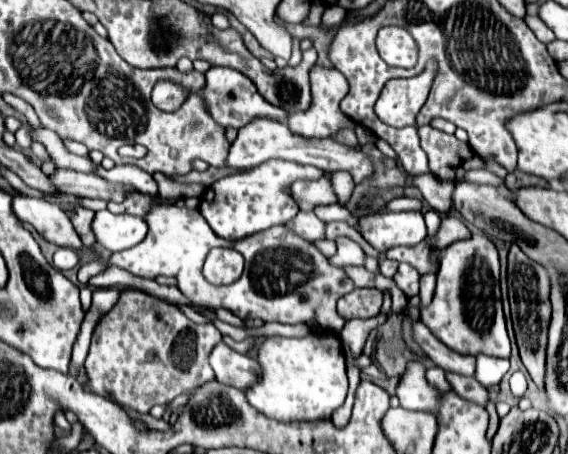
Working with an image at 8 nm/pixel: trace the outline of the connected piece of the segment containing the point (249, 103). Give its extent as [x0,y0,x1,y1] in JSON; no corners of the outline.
[200,67,288,129]

